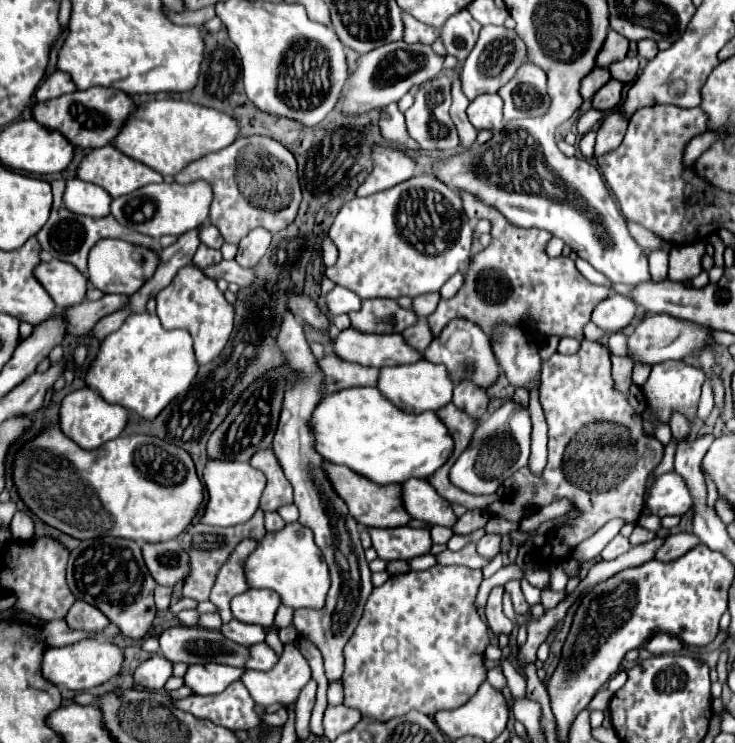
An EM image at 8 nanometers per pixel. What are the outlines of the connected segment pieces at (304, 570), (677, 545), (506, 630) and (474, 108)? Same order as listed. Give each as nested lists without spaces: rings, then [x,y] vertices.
[[[298,521],[284,525],[282,531],[266,533],[256,551],[246,559],[246,581],[250,587],[262,587],[280,593],[282,603],[292,609],[322,609],[330,589],[328,565],[312,541],[312,533]]]
[[[676,533],[666,539],[666,543],[656,551],[656,559],[660,561],[672,561],[676,557],[682,557],[688,553],[688,549],[696,547],[700,539],[694,533]]]
[[[494,587],[490,591],[490,597],[484,609],[488,627],[492,629],[494,635],[510,635],[514,631],[514,623],[502,613],[502,593],[504,593],[504,587]]]
[[[480,95],[468,105],[470,123],[476,129],[500,129],[502,127],[502,101],[498,95]]]

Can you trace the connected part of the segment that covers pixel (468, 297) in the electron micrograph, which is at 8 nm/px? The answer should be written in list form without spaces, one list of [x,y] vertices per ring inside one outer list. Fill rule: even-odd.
[[[460,193],[460,197],[468,217],[488,219],[492,223],[492,241],[486,249],[472,257],[470,265],[464,267],[464,285],[460,291],[450,299],[442,299],[438,309],[426,317],[432,335],[438,337],[452,319],[460,317],[478,325],[490,339],[494,337],[494,329],[504,323],[526,327],[530,333],[544,337],[556,335],[582,339],[582,327],[590,321],[594,307],[612,291],[604,289],[604,285],[592,285],[580,277],[570,257],[550,259],[544,253],[544,241],[552,237],[550,233],[538,229],[518,229],[504,221],[496,209],[480,203],[470,193]]]

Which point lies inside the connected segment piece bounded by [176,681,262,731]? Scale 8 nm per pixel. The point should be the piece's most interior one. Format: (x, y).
(234, 709)

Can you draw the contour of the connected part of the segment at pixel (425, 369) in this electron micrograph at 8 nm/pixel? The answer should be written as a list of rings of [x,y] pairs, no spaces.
[[[420,359],[406,365],[382,367],[380,377],[376,381],[376,389],[380,389],[382,397],[392,401],[398,409],[404,409],[406,413],[424,413],[424,411],[436,411],[446,403],[450,403],[454,385],[444,365],[436,365],[426,359]]]

